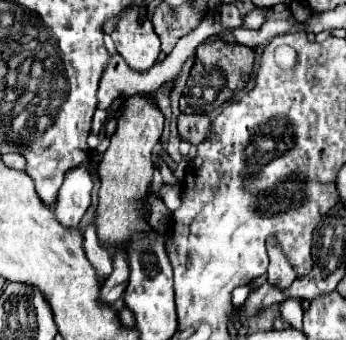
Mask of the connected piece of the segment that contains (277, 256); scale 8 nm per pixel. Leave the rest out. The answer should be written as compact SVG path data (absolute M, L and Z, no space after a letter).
M274 237L266 239L266 247L268 247L268 257L270 257L268 283L274 283L274 285L284 289L296 279L296 273L294 273L290 261L286 259L286 255L282 253L278 241L274 241Z

